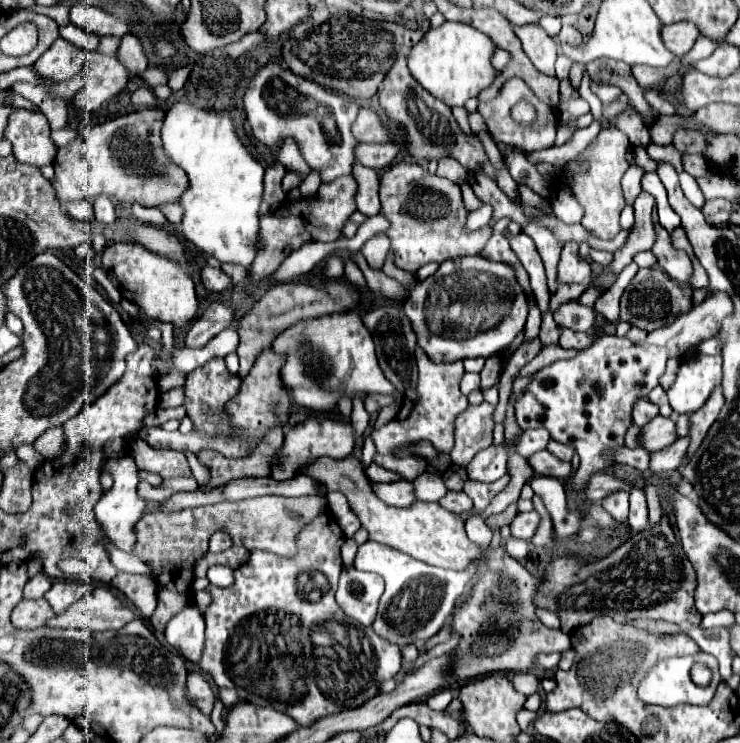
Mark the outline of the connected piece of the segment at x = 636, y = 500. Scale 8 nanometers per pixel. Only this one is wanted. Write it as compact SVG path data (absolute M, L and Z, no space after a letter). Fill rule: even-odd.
M634 487L630 493L630 517L628 525L634 533L640 533L648 527L648 507L646 507L646 495L642 489Z

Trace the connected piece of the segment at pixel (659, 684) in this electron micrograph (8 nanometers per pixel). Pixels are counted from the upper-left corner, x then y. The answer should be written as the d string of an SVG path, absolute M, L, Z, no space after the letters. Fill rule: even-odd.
M698 651L694 655L682 655L682 657L668 657L668 659L660 659L652 669L648 669L648 673L644 675L644 679L638 685L638 699L648 703L648 705L664 705L664 707L676 707L682 703L690 703L690 705L708 705L708 701L714 697L714 691L718 687L718 683L722 681L720 673L718 673L718 659L712 657L710 653ZM702 661L712 669L712 681L708 687L698 687L692 683L690 679L690 667Z

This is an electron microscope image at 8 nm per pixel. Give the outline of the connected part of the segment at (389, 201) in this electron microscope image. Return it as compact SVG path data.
M394 163L380 177L380 215L390 221L386 231L390 239L390 253L394 255L394 265L404 271L418 271L426 263L442 265L446 259L480 255L492 237L492 227L482 227L478 231L468 231L464 199L460 187L450 179L430 175L418 163Z

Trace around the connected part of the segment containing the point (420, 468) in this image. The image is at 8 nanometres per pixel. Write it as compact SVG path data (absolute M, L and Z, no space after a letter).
M374 455L374 463L382 465L384 469L390 469L396 475L402 475L406 481L416 479L424 473L424 459L420 457L380 457Z

